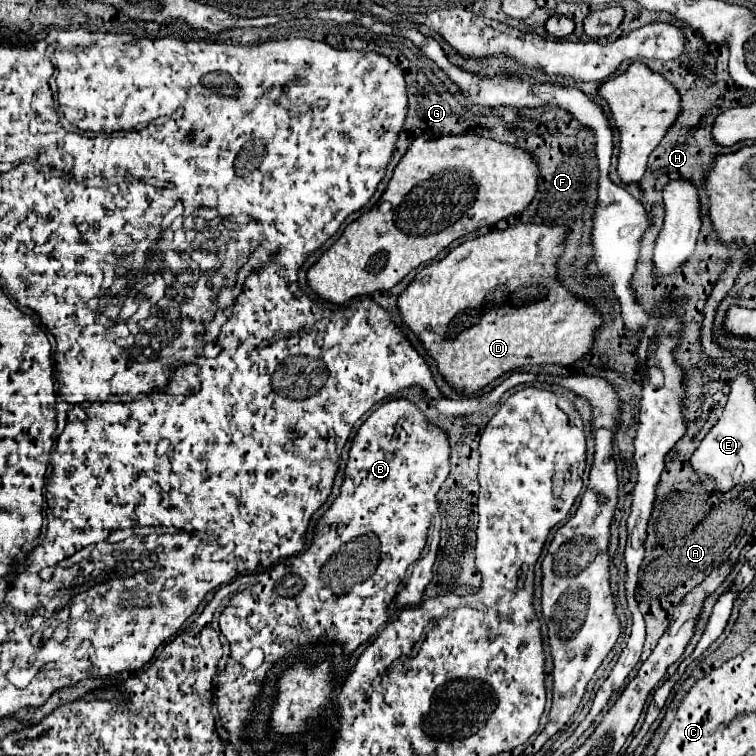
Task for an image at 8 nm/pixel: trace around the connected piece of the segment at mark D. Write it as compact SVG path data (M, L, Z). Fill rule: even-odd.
M517 224L503 232L477 236L455 246L443 260L421 268L399 296L397 310L403 324L419 338L455 392L475 394L495 378L527 364L571 366L589 352L601 318L593 306L569 294L557 280L555 262L563 252L565 232L559 226Z

